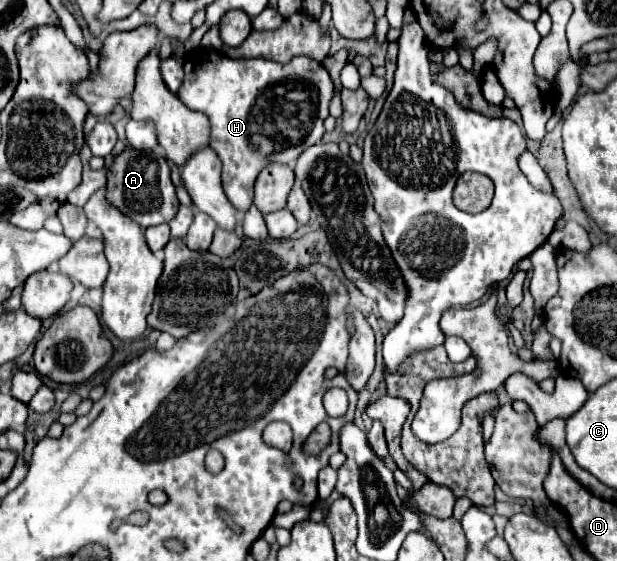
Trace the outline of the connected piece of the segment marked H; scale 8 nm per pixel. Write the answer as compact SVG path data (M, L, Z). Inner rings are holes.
M218 52L188 56L184 64L186 76L176 96L190 110L202 110L212 124L210 148L222 162L222 186L240 212L252 206L254 180L258 172L270 164L288 164L298 154L324 136L324 118L332 98L332 80L326 68L308 58L296 56L286 64L248 58L230 60Z

